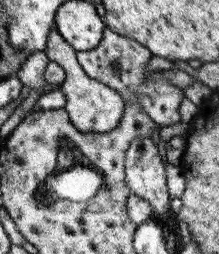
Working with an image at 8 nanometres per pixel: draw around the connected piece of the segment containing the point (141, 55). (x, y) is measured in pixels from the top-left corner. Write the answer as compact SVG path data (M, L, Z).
M105 27L101 45L89 51L76 52L76 60L83 68L83 71L91 78L114 89L123 99L137 100L144 112L155 123L167 126L177 123L181 119L180 105L185 99L182 89L171 84L166 77L160 77L155 81L152 75L155 72L162 72L161 69L153 71L145 70L145 65L153 56L151 50L143 47L137 41L129 37L122 37L114 30Z

